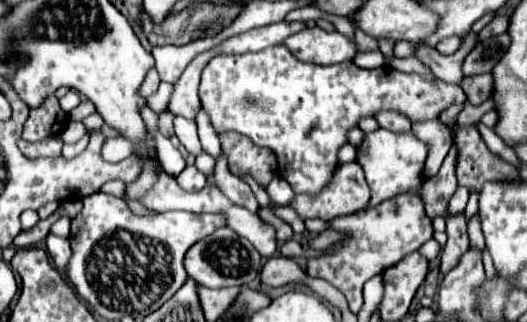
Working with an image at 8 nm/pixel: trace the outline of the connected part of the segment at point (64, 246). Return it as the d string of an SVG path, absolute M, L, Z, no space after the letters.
M50 232L48 238L46 238L46 250L50 252L50 256L52 256L56 268L58 268L60 272L64 272L64 266L68 264L68 258L72 256L70 242L68 242L66 238L62 238L62 236L54 236L54 234Z

